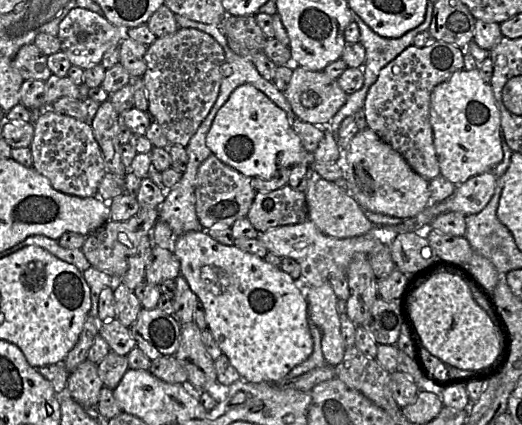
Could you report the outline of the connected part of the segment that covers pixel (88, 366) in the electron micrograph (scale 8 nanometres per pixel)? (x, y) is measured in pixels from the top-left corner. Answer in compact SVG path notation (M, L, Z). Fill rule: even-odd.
M86 360L69 373L65 393L82 407L96 406L103 386L97 364Z

